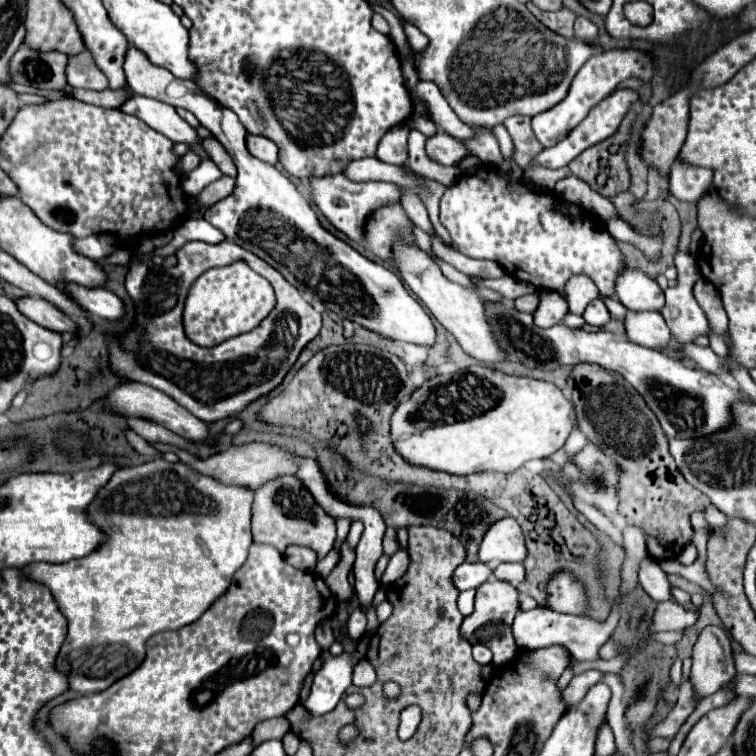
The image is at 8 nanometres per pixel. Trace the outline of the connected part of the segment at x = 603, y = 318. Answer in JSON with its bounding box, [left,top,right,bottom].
[584,298,610,326]

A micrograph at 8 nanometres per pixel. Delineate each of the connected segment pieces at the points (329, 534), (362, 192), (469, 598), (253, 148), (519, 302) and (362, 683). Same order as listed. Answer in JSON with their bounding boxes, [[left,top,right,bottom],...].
[[252,476,336,558],[310,176,402,242],[458,590,474,616],[246,134,278,164],[514,294,538,312],[352,659,377,688]]

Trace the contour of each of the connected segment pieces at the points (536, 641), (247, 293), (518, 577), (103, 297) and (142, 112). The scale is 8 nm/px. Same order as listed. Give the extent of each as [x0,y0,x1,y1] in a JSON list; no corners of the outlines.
[[512,604,620,660],[184,260,276,346],[494,564,524,584],[64,284,126,322],[120,94,210,160]]

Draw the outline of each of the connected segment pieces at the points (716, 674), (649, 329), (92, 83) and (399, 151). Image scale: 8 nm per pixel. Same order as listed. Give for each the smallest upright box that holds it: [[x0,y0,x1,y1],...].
[[690,626,736,698],[624,312,672,350],[66,52,106,90],[376,124,408,164]]

